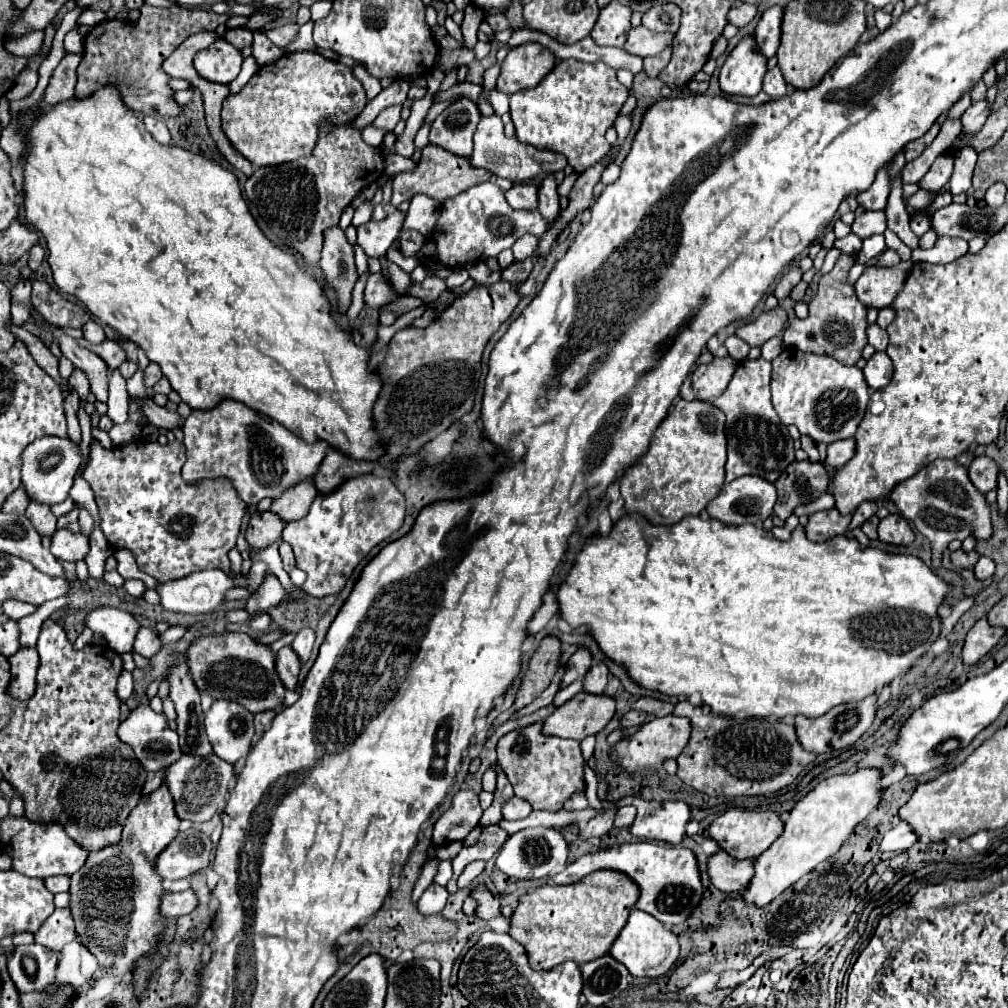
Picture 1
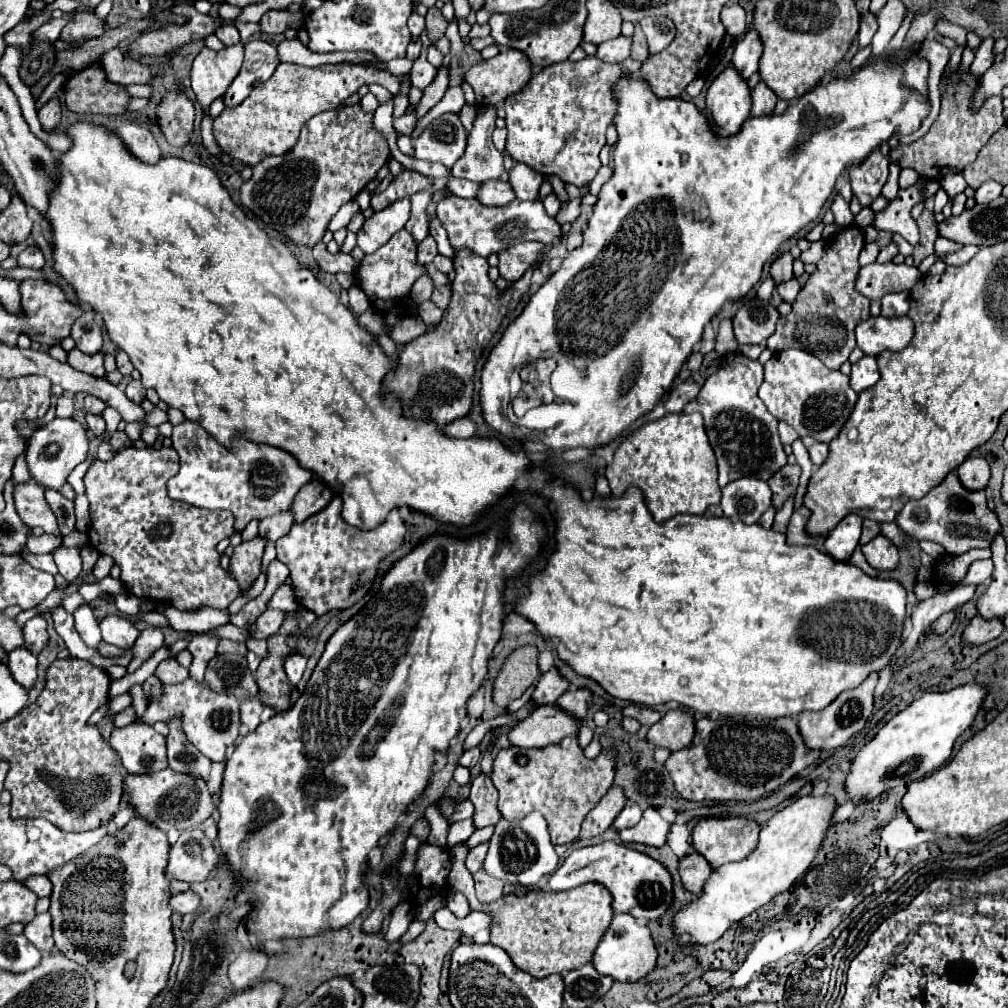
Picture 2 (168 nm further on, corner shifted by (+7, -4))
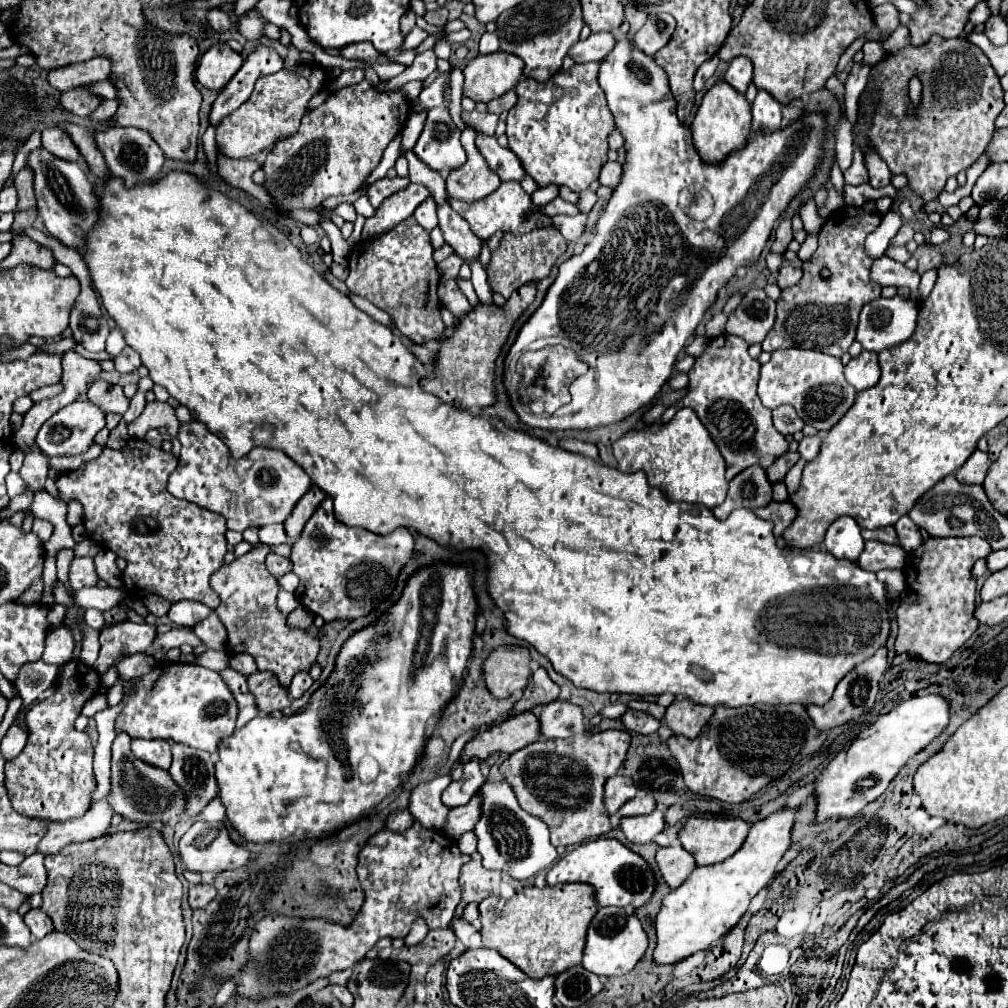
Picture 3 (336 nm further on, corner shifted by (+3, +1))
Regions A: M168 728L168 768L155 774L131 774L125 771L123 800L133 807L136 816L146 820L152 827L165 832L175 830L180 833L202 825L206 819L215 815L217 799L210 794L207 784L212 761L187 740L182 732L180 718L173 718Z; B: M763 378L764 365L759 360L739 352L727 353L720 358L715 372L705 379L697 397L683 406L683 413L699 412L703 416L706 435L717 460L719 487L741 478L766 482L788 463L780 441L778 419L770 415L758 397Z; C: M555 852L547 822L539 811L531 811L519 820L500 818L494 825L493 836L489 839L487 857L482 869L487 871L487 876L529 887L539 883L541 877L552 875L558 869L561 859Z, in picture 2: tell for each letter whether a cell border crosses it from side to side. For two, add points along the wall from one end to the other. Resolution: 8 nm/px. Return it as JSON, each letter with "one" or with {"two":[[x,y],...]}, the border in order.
{"A":{"two":[[167,768],[175,772],[198,775],[206,782]]},"B":"one","C":"one"}

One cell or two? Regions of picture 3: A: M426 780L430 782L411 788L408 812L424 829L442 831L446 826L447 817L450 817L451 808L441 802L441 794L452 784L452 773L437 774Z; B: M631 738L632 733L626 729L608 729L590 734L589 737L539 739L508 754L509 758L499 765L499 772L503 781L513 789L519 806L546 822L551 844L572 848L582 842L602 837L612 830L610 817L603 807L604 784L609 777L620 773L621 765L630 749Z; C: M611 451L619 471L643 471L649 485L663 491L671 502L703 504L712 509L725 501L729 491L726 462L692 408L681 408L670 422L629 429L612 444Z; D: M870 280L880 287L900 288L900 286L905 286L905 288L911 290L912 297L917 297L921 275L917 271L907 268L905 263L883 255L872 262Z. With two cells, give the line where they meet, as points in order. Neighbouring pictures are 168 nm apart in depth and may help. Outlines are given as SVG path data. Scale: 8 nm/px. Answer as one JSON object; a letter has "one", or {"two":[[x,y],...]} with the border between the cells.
{"A":"one","B":"one","C":"one","D":"one"}

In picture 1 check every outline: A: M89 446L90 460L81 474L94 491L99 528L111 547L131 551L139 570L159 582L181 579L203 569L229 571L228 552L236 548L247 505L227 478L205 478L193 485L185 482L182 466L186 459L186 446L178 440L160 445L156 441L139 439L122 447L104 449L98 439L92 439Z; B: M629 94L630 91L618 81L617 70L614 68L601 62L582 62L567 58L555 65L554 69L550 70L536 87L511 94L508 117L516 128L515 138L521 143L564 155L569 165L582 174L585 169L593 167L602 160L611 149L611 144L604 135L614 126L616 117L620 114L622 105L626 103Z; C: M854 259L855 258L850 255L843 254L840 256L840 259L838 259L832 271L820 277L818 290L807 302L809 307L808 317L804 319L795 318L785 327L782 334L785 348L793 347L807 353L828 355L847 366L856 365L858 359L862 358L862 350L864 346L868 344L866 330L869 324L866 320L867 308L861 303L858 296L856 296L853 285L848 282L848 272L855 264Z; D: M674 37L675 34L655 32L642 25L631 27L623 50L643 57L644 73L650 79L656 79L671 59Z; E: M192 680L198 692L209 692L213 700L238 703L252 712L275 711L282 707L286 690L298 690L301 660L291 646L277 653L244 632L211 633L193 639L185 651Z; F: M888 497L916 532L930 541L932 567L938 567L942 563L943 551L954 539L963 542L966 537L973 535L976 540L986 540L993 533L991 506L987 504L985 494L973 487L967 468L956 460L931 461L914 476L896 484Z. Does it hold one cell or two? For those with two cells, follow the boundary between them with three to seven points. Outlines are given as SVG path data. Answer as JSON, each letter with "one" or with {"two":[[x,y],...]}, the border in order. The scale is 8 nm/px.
{"A":"one","B":"one","C":"one","D":{"two":[[670,47],[668,46],[657,54],[643,58]]},"E":{"two":[[276,653],[274,660],[275,670],[286,689]]},"F":"one"}

